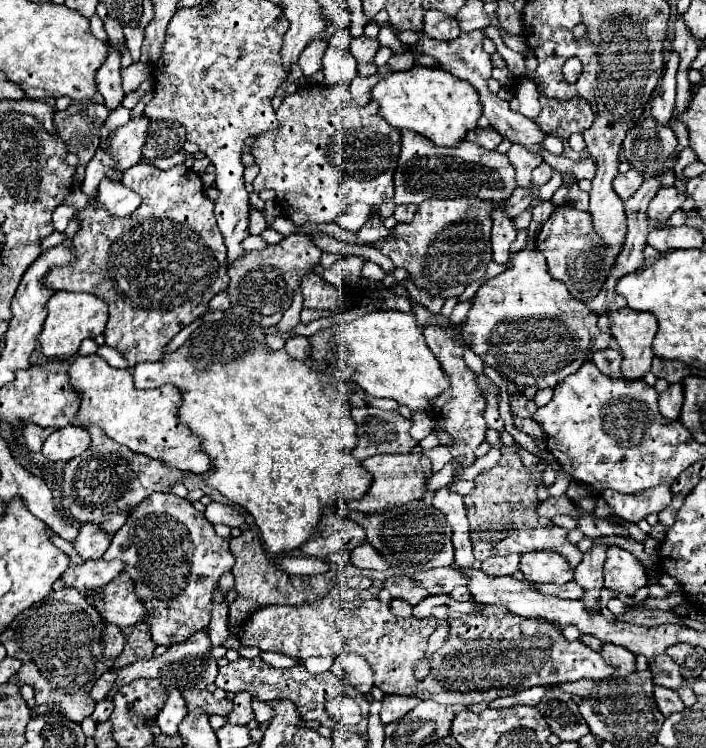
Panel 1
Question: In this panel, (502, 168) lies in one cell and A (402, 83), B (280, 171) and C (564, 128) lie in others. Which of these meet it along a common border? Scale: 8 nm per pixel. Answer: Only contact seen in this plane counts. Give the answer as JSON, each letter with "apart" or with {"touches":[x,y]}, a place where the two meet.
{"A":{"touches":[431,140]},"B":{"touches":[397,165]},"C":"apart"}

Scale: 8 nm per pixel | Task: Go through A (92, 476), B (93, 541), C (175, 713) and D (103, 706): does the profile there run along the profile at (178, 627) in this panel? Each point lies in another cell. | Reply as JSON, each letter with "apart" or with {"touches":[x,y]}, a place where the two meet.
{"A":{"touches":[137,505]},"B":{"touches":[107,546]},"C":"apart","D":"apart"}

